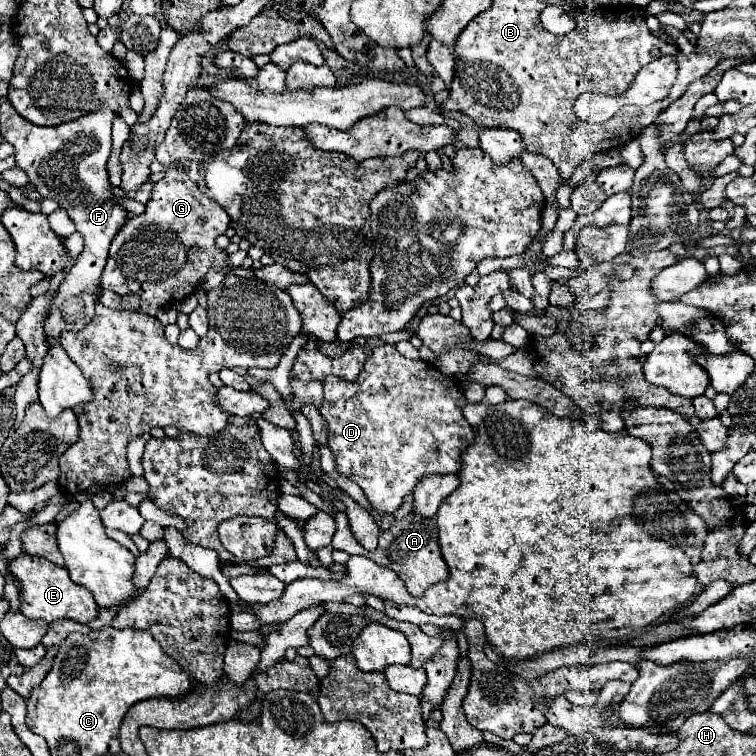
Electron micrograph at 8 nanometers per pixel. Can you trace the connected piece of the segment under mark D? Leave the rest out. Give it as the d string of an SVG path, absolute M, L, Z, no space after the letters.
M380 345L368 353L364 371L358 373L354 381L328 375L322 383L324 403L320 413L328 421L328 445L336 455L336 469L340 475L360 485L366 499L380 515L394 513L424 475L448 475L460 471L462 453L472 445L474 431L462 415L466 397L454 377L444 375L426 361L402 357L394 345Z

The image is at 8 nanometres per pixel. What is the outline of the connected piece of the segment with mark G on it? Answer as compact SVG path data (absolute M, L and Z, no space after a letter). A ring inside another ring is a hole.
M172 161L166 175L154 183L146 211L130 217L120 233L116 233L104 267L102 285L118 295L140 295L142 313L156 315L160 307L192 295L208 269L228 267L226 251L216 251L214 245L216 237L222 235L228 225L230 217L224 209L208 199L188 177L188 161Z

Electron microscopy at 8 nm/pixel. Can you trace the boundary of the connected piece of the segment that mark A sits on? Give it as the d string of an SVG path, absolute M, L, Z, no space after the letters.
M410 513L404 521L396 523L390 531L384 531L380 535L380 543L374 551L366 551L364 557L370 557L372 561L376 561L378 565L386 563L388 569L396 571L398 577L404 581L408 593L412 597L420 597L424 595L424 591L434 585L440 583L444 579L448 579L448 565L442 559L440 547L438 547L438 527L436 521L426 521L416 517L414 513Z

